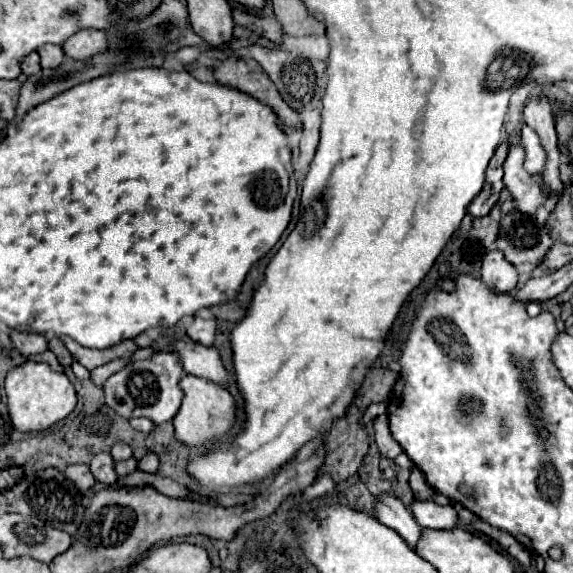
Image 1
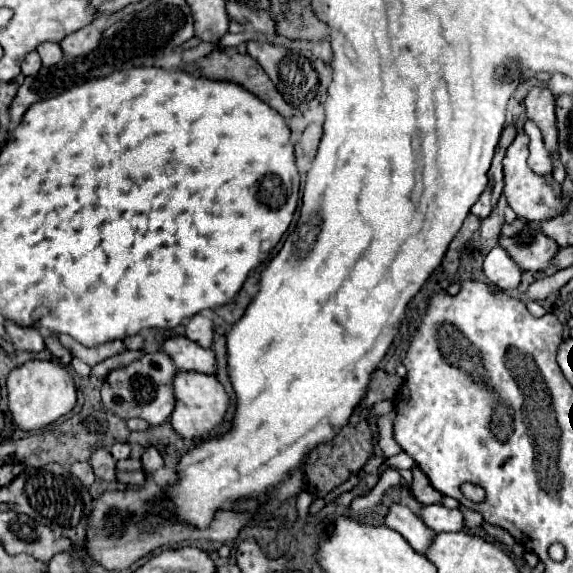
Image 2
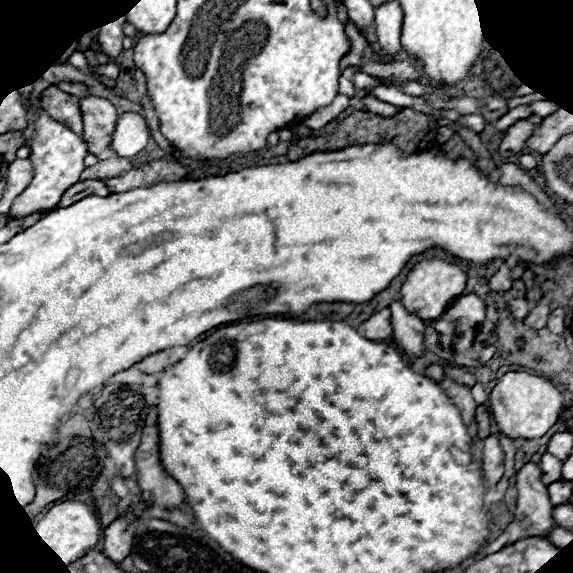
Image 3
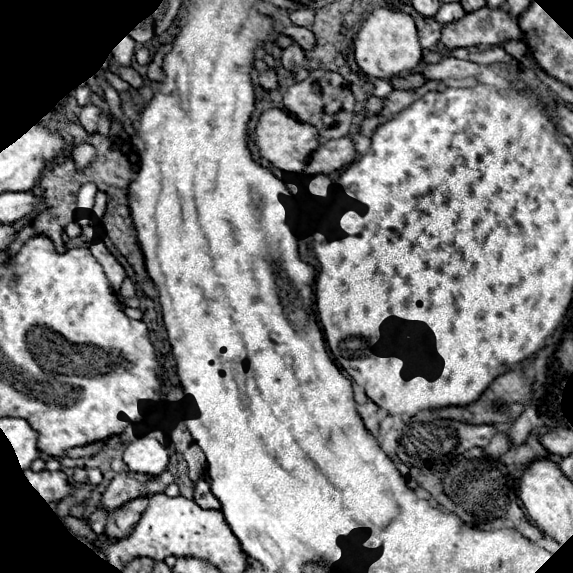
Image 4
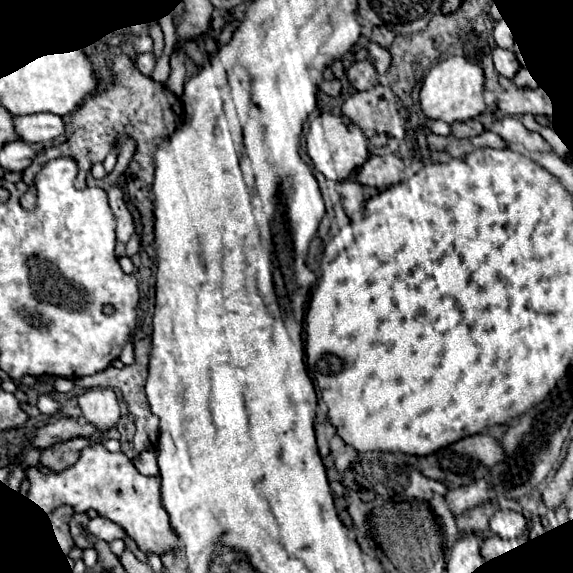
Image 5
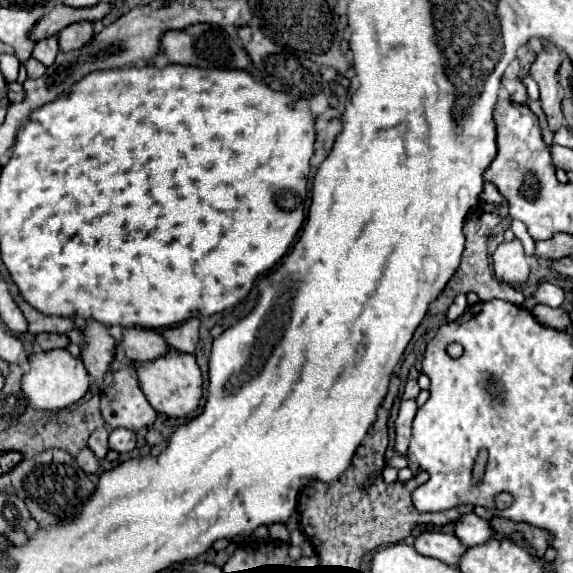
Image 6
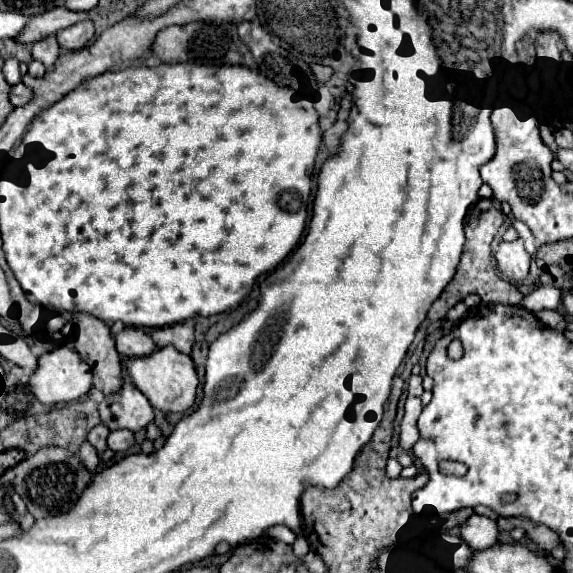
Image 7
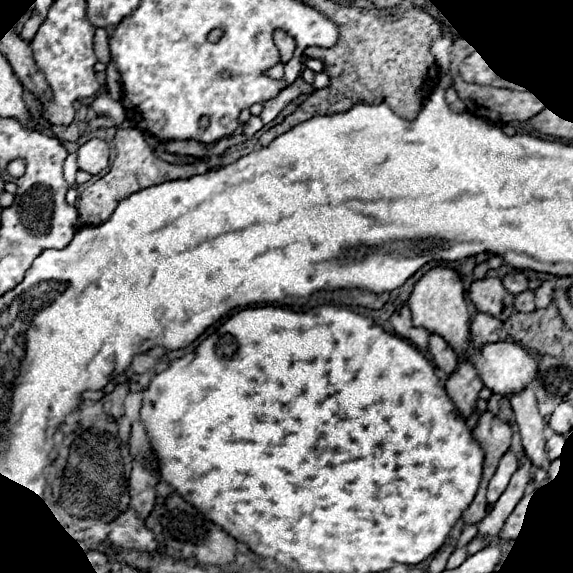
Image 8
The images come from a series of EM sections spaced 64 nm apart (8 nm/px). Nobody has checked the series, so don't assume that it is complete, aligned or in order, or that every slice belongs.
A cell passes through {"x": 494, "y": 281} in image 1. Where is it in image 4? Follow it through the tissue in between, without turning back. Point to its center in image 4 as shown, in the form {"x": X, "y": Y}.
{"x": 144, "y": 455}

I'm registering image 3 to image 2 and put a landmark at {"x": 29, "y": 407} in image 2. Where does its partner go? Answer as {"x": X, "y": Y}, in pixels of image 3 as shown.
{"x": 546, "y": 404}

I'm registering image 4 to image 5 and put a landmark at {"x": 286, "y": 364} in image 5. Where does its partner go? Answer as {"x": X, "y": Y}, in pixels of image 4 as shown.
{"x": 309, "y": 361}

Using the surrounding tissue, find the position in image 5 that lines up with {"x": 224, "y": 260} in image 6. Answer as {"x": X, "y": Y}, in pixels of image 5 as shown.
{"x": 354, "y": 281}

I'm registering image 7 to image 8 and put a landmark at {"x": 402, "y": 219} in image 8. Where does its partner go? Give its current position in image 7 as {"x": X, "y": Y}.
{"x": 245, "y": 414}

